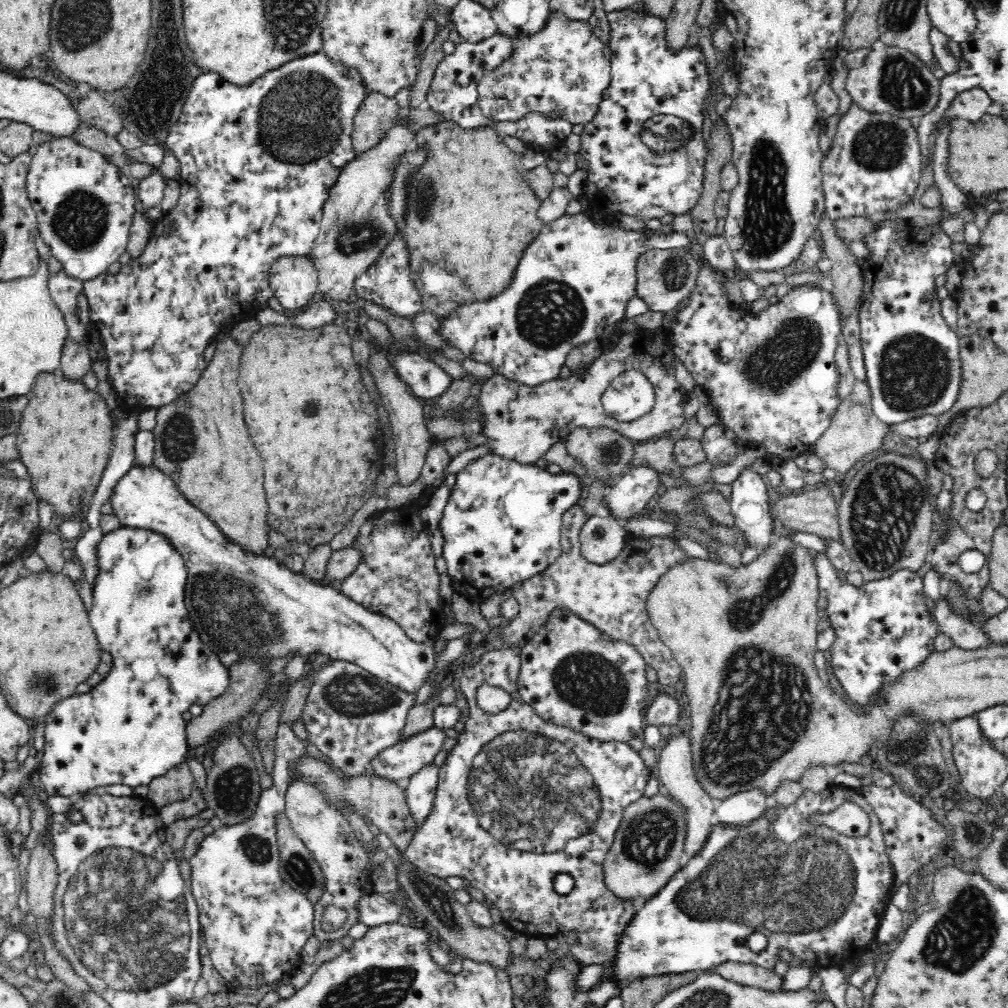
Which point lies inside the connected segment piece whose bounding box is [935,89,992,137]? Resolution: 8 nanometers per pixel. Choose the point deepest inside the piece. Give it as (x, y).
(971, 105)

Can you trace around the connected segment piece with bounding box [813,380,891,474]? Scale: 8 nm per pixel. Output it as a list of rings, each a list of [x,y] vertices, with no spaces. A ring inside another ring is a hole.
[[[855,380],[852,392],[847,394],[841,401],[840,406],[838,406],[838,410],[836,410],[836,414],[834,414],[832,418],[830,428],[824,432],[823,436],[818,438],[818,442],[816,442],[813,448],[818,451],[818,455],[826,459],[826,468],[836,470],[838,474],[842,474],[840,470],[848,470],[848,468],[850,468],[854,462],[858,462],[862,456],[866,456],[866,454],[870,454],[870,452],[882,448],[886,434],[891,431],[890,426],[890,423],[882,421],[882,419],[878,418],[878,415],[874,413],[874,409],[872,409],[872,391],[870,391],[868,383]]]

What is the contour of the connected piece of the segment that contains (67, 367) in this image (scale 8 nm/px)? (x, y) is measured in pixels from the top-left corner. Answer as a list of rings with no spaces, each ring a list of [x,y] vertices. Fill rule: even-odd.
[[[71,338],[64,344],[59,370],[66,380],[81,382],[82,377],[90,370],[93,362],[88,348],[84,344],[76,344]]]

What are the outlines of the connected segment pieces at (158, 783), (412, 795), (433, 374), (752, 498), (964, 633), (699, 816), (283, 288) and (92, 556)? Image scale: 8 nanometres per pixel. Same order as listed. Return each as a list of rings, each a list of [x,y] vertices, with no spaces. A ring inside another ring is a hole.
[[[181,762],[163,775],[154,777],[147,784],[146,798],[158,808],[162,808],[171,802],[187,799],[190,796],[193,782],[192,771],[186,762]]]
[[[430,764],[408,777],[408,786],[403,791],[406,806],[416,828],[420,828],[426,822],[426,818],[433,807],[438,771],[438,766]]]
[[[401,352],[394,357],[393,366],[406,381],[412,394],[436,399],[452,384],[452,375],[419,354]]]
[[[753,463],[748,464],[740,474],[738,478],[734,480],[732,484],[731,500],[732,514],[735,518],[735,524],[746,533],[746,539],[748,539],[748,548],[741,551],[742,565],[752,563],[756,558],[768,548],[768,544],[773,541],[771,538],[773,519],[771,517],[768,502],[768,495],[766,494],[766,482],[764,478],[754,470]]]
[[[944,600],[937,605],[934,617],[938,630],[944,632],[953,641],[955,647],[974,650],[991,644],[991,637],[985,630],[965,621],[958,614],[955,615]]]
[[[680,732],[680,734],[674,734],[674,736],[666,739],[664,748],[660,750],[657,756],[655,766],[655,772],[657,773],[655,777],[660,779],[659,783],[668,792],[667,796],[685,810],[686,832],[683,849],[685,852],[685,860],[689,860],[696,856],[700,850],[704,849],[704,846],[706,846],[710,839],[712,826],[716,823],[714,816],[717,802],[705,792],[697,781],[693,769],[693,754],[691,753],[690,738],[686,734]]]
[[[281,256],[269,270],[273,296],[285,309],[300,311],[318,289],[319,274],[308,256]]]
[[[86,522],[85,526],[86,529],[80,537],[76,539],[75,549],[78,551],[80,558],[82,558],[82,563],[84,563],[86,582],[88,582],[88,586],[90,586],[90,590],[94,592],[101,570],[96,546],[100,544],[103,532],[101,531],[99,522],[92,522],[92,524]]]

